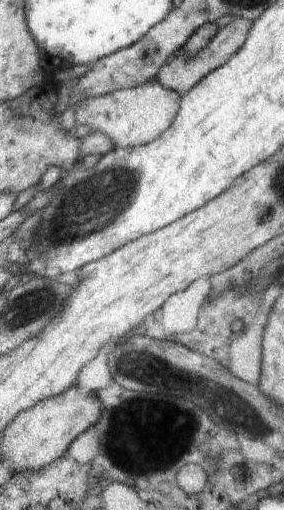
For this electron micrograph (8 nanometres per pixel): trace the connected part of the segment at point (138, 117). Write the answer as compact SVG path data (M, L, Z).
M157 79L100 97L91 96L75 106L75 126L88 124L91 132L103 132L117 147L145 146L172 125L179 112L182 97L178 92L162 87Z

